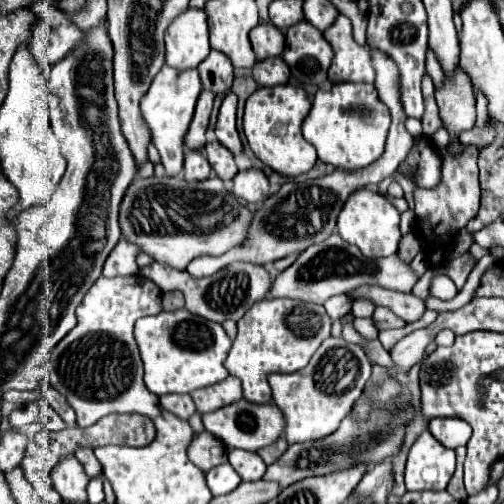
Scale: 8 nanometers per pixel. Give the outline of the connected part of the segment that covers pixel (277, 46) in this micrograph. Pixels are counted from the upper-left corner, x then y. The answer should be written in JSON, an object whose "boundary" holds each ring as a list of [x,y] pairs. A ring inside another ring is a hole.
{"boundary":[[[257,24],[249,32],[249,38],[251,38],[251,46],[253,46],[257,60],[281,56],[283,48],[285,48],[285,36],[273,24]]]}

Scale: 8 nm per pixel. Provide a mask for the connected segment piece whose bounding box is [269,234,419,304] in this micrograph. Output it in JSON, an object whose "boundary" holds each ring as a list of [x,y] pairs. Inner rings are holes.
{"boundary":[[[331,234],[327,242],[313,244],[307,248],[287,270],[283,270],[271,284],[269,298],[293,298],[313,304],[323,304],[327,298],[345,294],[363,284],[379,284],[399,292],[411,292],[419,276],[413,272],[411,264],[403,262],[399,254],[389,258],[365,258],[359,248],[341,240],[339,234]]]}

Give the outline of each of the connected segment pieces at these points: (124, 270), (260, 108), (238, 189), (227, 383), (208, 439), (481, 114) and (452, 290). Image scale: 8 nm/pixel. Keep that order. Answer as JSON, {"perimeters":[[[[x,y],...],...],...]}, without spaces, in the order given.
{"perimeters":[[[[119,240],[119,244],[111,250],[105,266],[103,266],[103,276],[129,276],[137,274],[137,264],[135,256],[139,254],[139,248],[135,244],[127,244],[125,240]]],[[[273,86],[273,88],[257,88],[245,104],[243,116],[243,132],[249,140],[253,154],[269,168],[283,176],[301,176],[307,174],[317,162],[317,150],[309,144],[301,134],[301,124],[309,114],[311,102],[303,88],[295,86]]],[[[257,168],[239,172],[233,178],[233,194],[247,202],[267,200],[267,196],[271,196],[271,192],[269,192],[269,180],[267,180],[265,172],[257,170]]],[[[227,376],[225,380],[217,382],[217,384],[211,384],[211,386],[191,392],[191,398],[193,398],[199,414],[223,408],[223,406],[239,400],[241,396],[243,396],[241,382],[235,376]]],[[[207,430],[195,434],[193,442],[189,444],[189,460],[199,466],[203,472],[211,470],[213,466],[219,466],[223,462],[227,462],[227,448],[221,440],[217,440],[213,434],[209,434]]],[[[477,92],[477,120],[475,120],[475,128],[483,128],[489,120],[489,112],[487,112],[487,98],[483,92]]],[[[435,276],[433,282],[431,282],[431,294],[435,298],[441,298],[441,300],[451,300],[451,298],[455,298],[457,288],[455,288],[451,278],[447,278],[447,276]]]]}

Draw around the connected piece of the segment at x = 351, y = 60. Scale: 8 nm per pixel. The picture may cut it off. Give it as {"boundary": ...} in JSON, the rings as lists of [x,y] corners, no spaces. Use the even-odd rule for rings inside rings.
{"boundary":[[[339,14],[335,22],[323,32],[325,40],[331,44],[335,56],[329,68],[329,82],[373,82],[375,68],[371,62],[371,52],[353,40],[351,20]]]}

